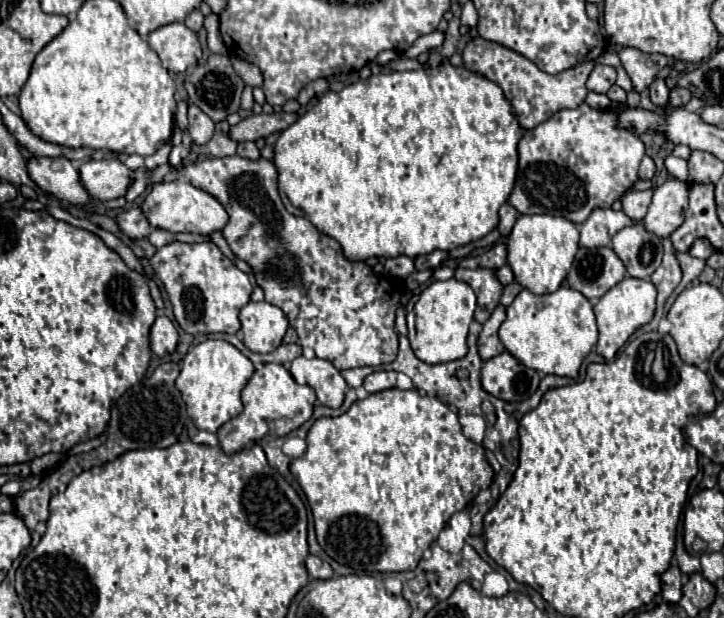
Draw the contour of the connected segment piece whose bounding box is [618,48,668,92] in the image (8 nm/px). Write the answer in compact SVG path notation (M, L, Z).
M620 48L618 56L622 60L622 66L626 68L628 76L632 78L634 90L642 92L652 82L658 70L662 70L668 64L668 58L662 54L642 54L638 48Z

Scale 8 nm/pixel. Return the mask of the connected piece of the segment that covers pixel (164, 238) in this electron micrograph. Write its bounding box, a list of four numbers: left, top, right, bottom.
[148,229,174,248]

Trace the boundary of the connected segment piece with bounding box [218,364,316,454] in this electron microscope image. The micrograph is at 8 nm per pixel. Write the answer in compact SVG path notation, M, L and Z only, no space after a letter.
M264 364L260 366L246 388L242 390L244 410L222 428L218 428L218 440L224 452L238 452L248 442L260 440L264 436L288 436L304 422L310 420L312 408L316 402L316 392L310 386L300 386L292 374L282 364Z

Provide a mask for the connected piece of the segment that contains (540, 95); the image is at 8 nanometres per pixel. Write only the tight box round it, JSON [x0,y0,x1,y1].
[462,38,594,130]

